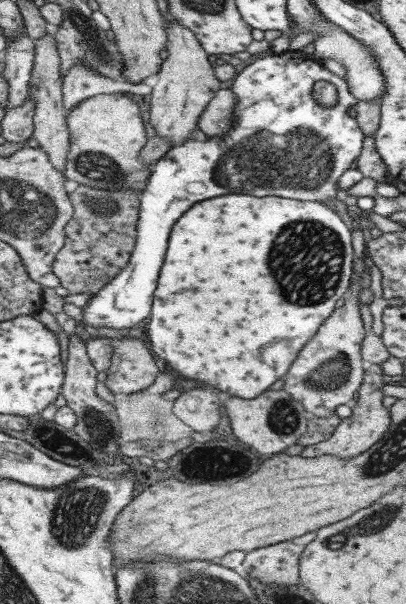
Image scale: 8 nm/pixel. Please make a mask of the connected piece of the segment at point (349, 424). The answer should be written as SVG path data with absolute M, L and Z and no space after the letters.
M371 363L364 365L363 380L361 380L358 390L357 401L350 403L351 416L340 420L328 439L319 441L317 444L311 446L303 447L299 455L305 458L313 458L332 454L345 459L361 454L372 444L375 444L390 424L390 414L381 401L381 398L383 398L383 394L381 393L383 385L383 373L380 365Z

